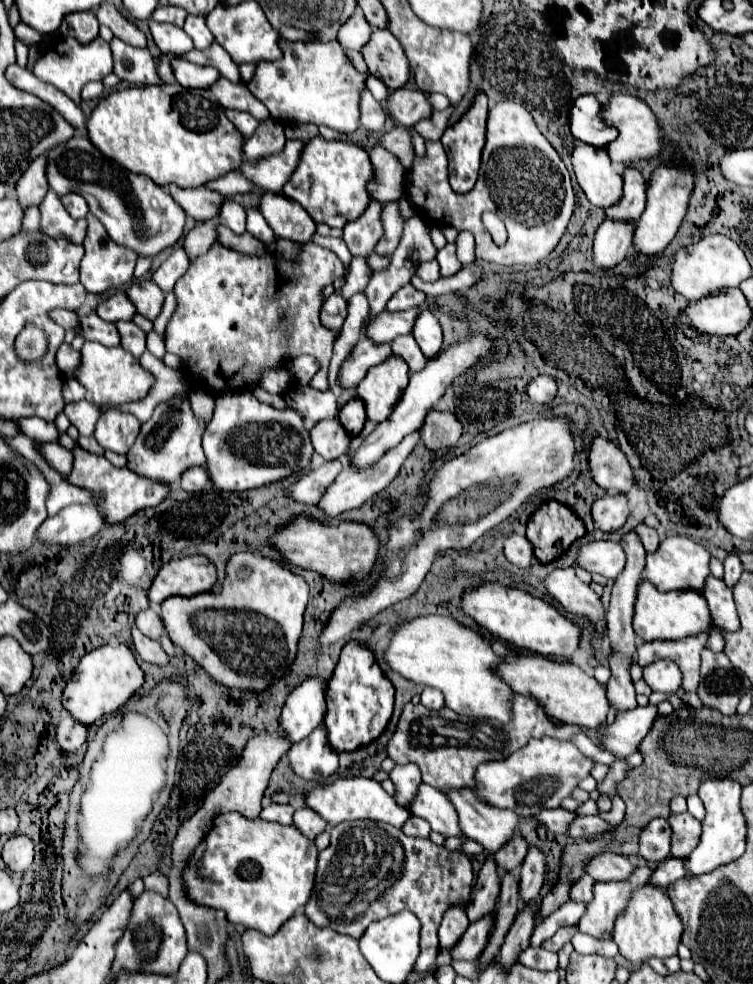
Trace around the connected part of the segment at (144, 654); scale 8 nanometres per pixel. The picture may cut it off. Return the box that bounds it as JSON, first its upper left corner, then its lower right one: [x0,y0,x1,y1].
[132,628,168,666]

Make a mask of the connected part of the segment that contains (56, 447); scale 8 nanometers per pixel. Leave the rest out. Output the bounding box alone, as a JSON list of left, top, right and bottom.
[44,444,74,472]

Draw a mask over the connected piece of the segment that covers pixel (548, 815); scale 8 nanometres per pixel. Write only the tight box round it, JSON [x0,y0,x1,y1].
[536,808,578,834]

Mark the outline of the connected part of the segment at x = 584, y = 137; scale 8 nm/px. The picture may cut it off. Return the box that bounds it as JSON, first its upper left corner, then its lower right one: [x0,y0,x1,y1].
[572,96,618,148]

